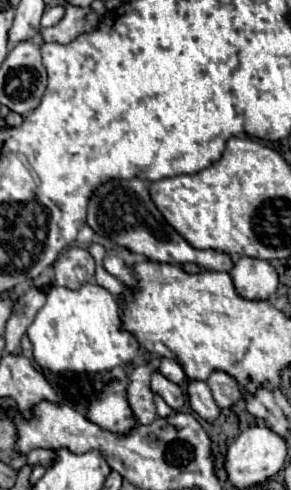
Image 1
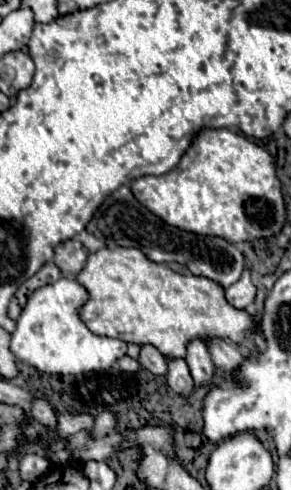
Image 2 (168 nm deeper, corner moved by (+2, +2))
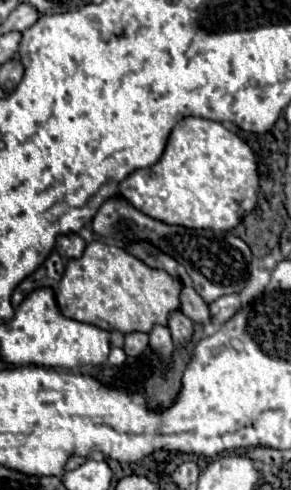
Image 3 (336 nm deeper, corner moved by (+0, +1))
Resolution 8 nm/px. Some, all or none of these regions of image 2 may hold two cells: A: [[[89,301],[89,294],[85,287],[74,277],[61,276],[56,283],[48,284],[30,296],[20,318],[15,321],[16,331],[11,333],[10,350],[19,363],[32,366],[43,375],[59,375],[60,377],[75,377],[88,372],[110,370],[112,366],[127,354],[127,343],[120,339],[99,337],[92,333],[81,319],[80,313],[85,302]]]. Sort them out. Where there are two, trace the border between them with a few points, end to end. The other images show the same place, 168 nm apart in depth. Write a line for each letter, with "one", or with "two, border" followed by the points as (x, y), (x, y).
A: one

